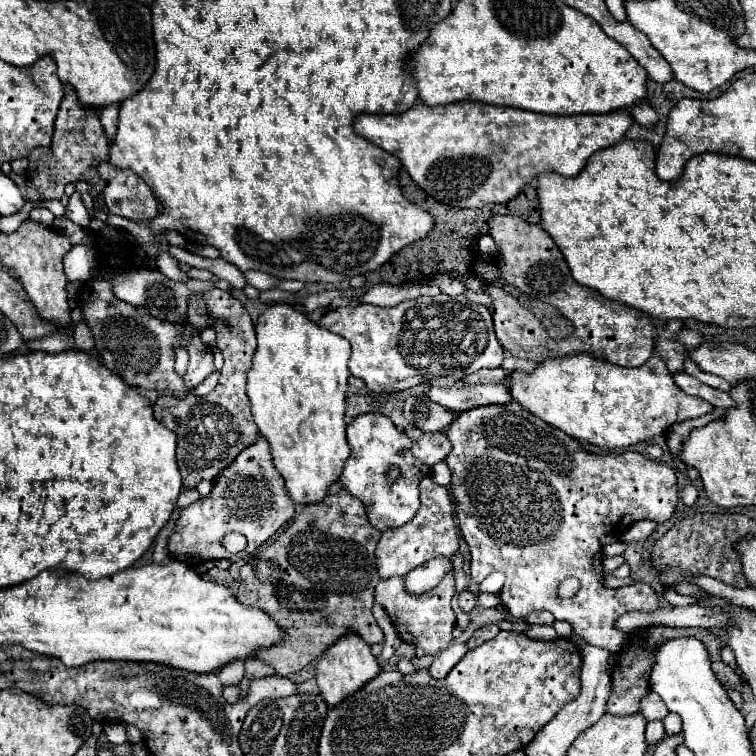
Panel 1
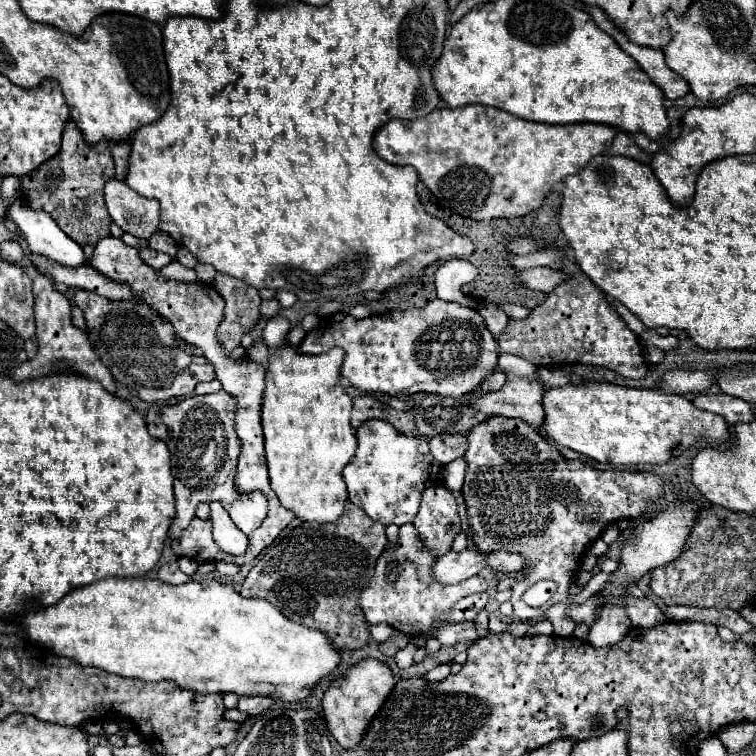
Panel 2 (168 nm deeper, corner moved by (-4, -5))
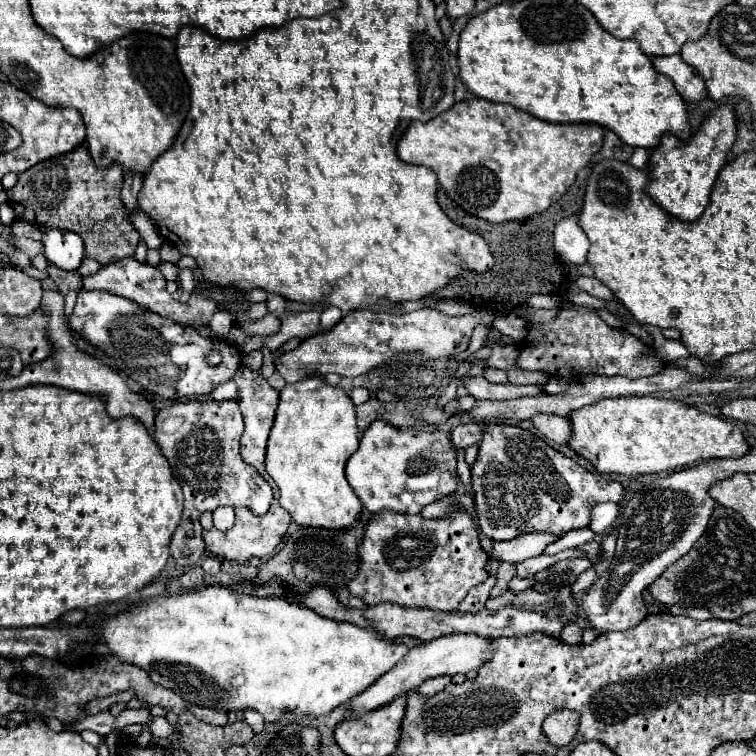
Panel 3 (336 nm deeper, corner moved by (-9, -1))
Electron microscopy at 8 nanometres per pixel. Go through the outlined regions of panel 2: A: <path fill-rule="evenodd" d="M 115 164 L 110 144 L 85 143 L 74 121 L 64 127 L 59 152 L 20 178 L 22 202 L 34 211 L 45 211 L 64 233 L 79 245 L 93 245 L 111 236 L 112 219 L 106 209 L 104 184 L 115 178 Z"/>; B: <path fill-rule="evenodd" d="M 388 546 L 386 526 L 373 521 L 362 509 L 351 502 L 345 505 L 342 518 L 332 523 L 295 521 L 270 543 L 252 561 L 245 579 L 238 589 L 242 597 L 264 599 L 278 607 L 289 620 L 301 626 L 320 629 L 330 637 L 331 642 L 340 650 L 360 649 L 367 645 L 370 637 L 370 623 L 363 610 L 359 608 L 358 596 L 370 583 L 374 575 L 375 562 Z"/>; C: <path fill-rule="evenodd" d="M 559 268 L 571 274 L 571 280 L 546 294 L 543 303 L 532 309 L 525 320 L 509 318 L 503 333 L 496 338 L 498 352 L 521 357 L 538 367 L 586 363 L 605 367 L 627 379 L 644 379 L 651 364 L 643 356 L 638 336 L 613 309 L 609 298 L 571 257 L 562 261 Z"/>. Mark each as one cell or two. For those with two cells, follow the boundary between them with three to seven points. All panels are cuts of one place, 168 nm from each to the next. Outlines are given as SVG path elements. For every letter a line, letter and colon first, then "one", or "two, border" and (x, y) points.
A: one
B: one
C: one

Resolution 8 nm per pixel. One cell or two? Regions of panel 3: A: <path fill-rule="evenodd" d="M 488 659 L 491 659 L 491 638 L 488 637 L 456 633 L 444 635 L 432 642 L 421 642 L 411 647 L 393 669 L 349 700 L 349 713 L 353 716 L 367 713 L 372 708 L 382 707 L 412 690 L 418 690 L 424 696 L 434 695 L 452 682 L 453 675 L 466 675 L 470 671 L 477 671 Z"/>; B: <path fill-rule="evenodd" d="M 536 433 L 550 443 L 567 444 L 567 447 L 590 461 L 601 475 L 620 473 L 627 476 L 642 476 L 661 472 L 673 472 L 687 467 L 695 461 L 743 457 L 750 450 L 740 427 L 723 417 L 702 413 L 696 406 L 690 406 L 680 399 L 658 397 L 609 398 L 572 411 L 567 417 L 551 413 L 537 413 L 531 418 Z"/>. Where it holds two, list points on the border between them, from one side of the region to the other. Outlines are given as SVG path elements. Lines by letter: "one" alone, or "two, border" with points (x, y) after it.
A: two, border (451, 676), (449, 674), (437, 674), (428, 677), (417, 689)
B: two, border (567, 415), (570, 423), (570, 435), (567, 443)

